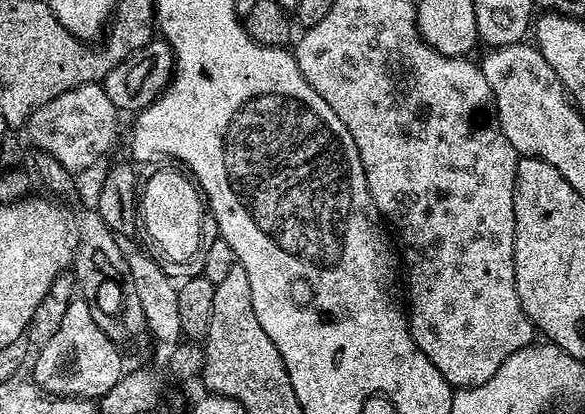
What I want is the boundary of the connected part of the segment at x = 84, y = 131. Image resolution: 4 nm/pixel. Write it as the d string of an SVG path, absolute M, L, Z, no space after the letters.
M100 83L65 88L59 98L28 113L29 140L34 144L34 149L50 152L68 172L80 174L112 146L117 136L117 116L119 109L111 102L111 98L107 98Z

